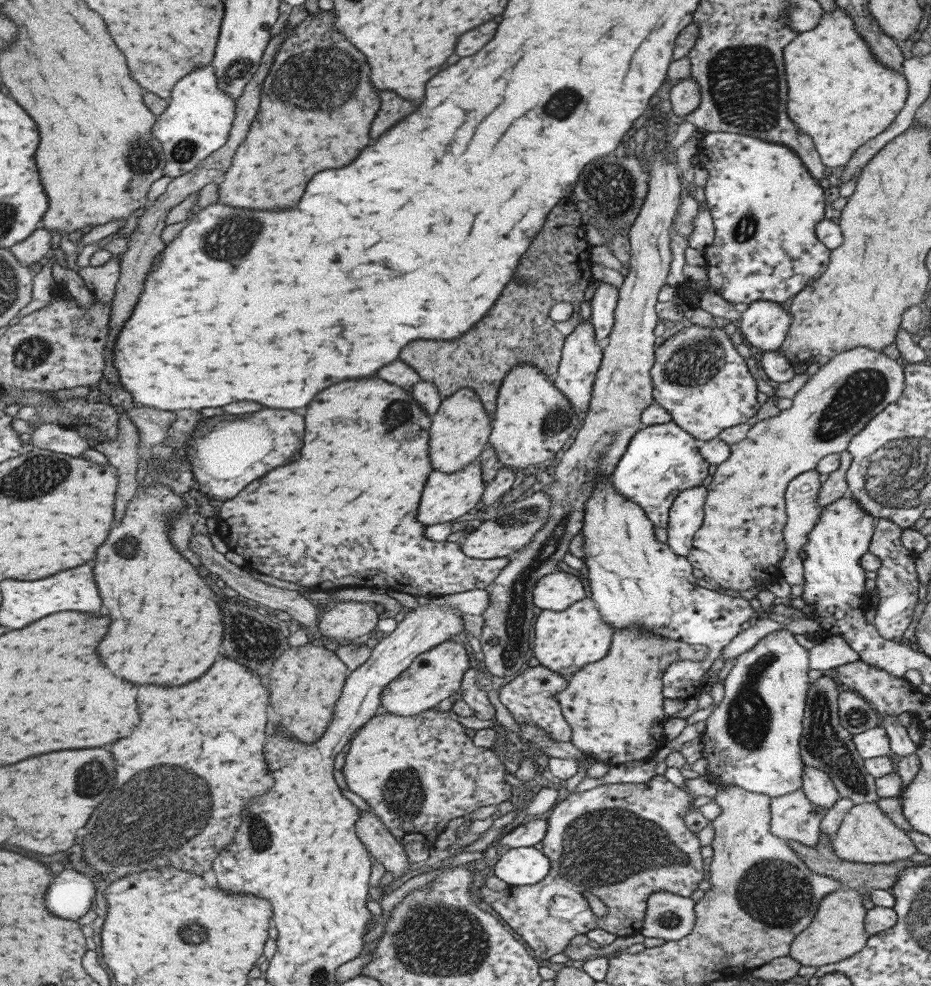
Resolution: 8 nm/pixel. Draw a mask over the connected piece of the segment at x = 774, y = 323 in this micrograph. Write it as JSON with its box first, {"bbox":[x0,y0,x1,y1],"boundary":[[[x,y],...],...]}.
{"bbox":[737,302,791,352],"boundary":[[[753,302],[740,314],[737,325],[737,335],[745,338],[749,347],[758,348],[759,352],[775,350],[785,340],[785,334],[791,325],[791,314],[775,302]]]}

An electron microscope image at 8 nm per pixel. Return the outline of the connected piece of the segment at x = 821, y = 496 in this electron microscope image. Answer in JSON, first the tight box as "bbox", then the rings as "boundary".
{"bbox":[816,450,850,506],"boundary":[[[845,450],[839,454],[839,466],[827,473],[827,478],[817,491],[816,504],[825,506],[841,497],[849,497],[850,492],[845,482],[845,473],[850,465],[850,454]]]}

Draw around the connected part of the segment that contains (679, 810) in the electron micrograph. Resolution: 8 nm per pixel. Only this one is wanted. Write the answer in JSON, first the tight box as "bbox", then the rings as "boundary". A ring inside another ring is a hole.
{"bbox":[477,775,704,960],"boundary":[[[663,775],[643,784],[607,784],[570,794],[548,812],[545,820],[547,826],[541,840],[541,852],[549,859],[549,872],[532,885],[508,886],[503,891],[479,887],[477,896],[481,902],[491,906],[491,910],[495,910],[542,960],[562,952],[576,934],[585,934],[594,928],[602,928],[616,937],[639,934],[646,900],[652,892],[664,890],[688,897],[697,890],[697,884],[704,877],[700,855],[702,847],[696,834],[685,826],[684,818],[691,810],[691,798]],[[586,893],[597,897],[607,907],[607,912],[601,917],[591,913]]]}

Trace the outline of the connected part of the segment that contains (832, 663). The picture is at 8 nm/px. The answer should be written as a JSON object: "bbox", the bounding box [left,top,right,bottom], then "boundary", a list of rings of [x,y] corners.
{"bbox":[808,635,859,673],"boundary":[[[835,635],[819,641],[808,650],[808,667],[811,670],[822,670],[827,673],[831,668],[835,668],[847,663],[855,662],[859,655],[851,650],[846,640],[841,635]]]}

